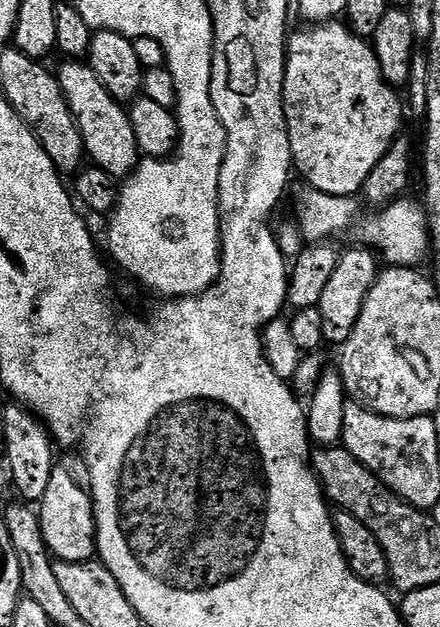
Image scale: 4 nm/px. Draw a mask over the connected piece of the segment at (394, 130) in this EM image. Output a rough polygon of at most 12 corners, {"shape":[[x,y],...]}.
{"shape":[[343,20],[286,41],[292,163],[335,197],[401,136],[406,105]]}

